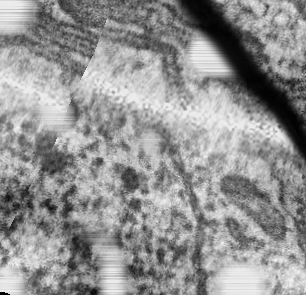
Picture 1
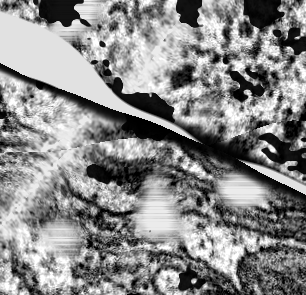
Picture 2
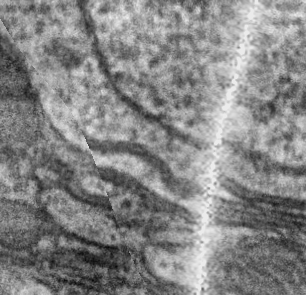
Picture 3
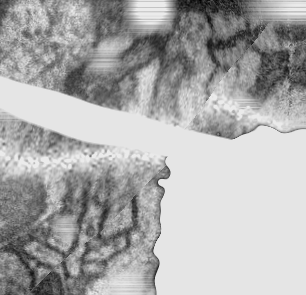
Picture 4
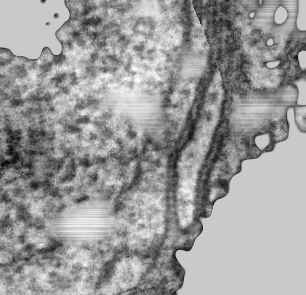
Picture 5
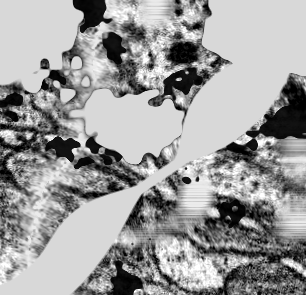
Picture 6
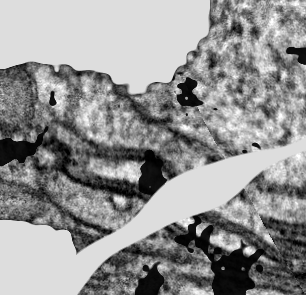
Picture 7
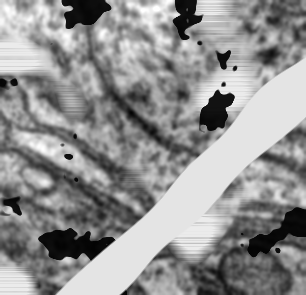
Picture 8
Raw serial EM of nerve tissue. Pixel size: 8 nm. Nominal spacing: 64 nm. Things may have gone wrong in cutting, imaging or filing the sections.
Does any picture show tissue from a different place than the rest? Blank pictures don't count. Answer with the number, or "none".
4

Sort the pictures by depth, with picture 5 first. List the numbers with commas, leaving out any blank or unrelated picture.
5, 7, 3, 2, 6, 1, 8

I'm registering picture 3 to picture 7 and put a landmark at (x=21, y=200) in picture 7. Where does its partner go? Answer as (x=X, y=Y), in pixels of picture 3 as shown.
(x=25, y=220)

